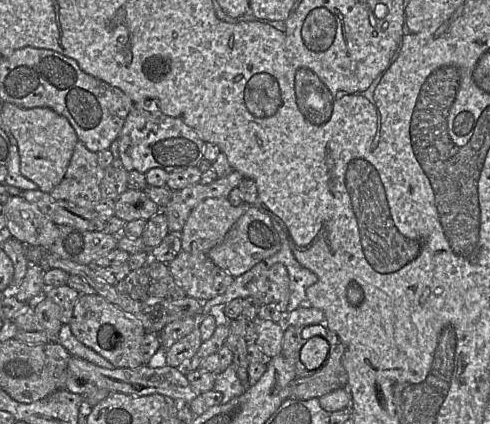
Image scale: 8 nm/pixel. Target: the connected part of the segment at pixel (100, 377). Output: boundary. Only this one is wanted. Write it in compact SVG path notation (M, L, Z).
M71 356L68 362L68 373L65 388L75 394L108 390L135 396L147 396L160 394L173 400L183 400L189 404L198 394L189 384L186 376L178 368L168 365L152 368L145 364L135 368L108 369L95 365L85 359Z

